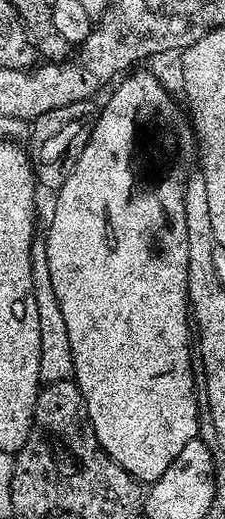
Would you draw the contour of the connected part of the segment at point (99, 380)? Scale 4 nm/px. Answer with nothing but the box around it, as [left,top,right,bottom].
[46,69,202,484]

